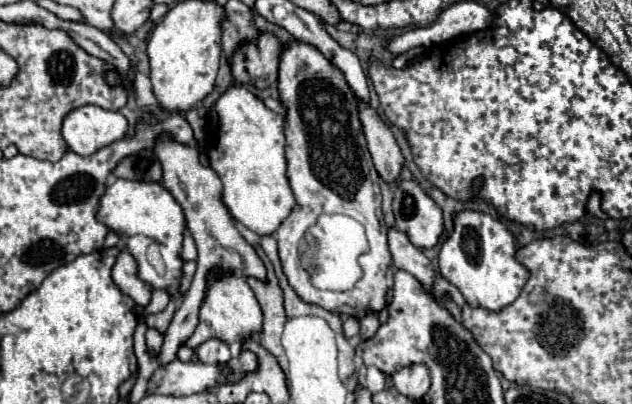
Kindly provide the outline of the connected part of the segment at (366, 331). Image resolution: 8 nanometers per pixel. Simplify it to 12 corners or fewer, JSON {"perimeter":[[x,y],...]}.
{"perimeter":[[378,315],[360,319],[360,341],[376,335],[380,327]]}

